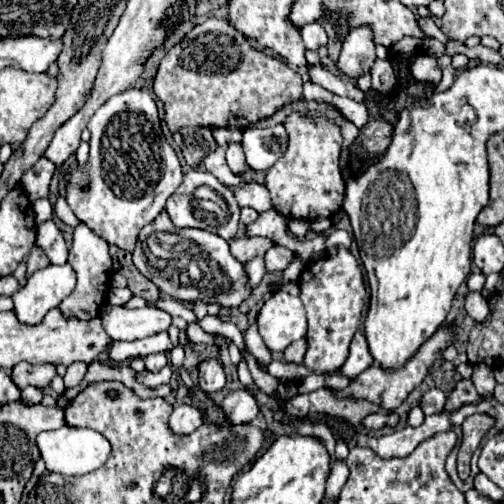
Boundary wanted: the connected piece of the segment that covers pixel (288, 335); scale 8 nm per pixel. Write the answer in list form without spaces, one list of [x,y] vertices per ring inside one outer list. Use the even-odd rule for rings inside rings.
[[[282,290],[264,302],[256,322],[272,352],[282,352],[294,340],[306,336],[306,310],[302,300]]]

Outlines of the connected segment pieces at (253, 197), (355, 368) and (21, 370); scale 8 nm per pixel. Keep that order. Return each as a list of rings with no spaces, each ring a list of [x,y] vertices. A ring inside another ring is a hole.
[[[242,184],[236,188],[234,192],[236,196],[236,202],[240,208],[244,206],[250,206],[254,208],[256,212],[266,212],[272,208],[270,204],[270,196],[268,196],[268,190],[262,186],[262,184]]]
[[[356,332],[352,344],[350,344],[350,356],[346,360],[346,364],[340,368],[340,372],[348,378],[356,378],[358,374],[362,374],[366,368],[370,368],[374,362],[374,358],[370,356],[368,350],[368,342],[366,336],[362,332]]]
[[[20,362],[12,368],[12,380],[16,380],[20,388],[26,388],[26,386],[46,388],[54,376],[56,376],[56,364]]]

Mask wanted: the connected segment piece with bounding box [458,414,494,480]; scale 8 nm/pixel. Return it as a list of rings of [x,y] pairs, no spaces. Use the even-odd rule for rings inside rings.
[[[472,414],[464,420],[462,424],[462,444],[460,444],[460,450],[458,450],[458,474],[460,474],[460,480],[468,480],[470,476],[470,458],[472,458],[472,452],[478,448],[482,436],[490,430],[490,426],[494,424],[494,420],[486,414]]]

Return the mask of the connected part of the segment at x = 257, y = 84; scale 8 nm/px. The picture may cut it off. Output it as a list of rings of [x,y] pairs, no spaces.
[[[208,18],[204,24],[194,26],[176,46],[170,48],[170,52],[162,58],[158,66],[158,74],[154,78],[154,94],[164,104],[166,110],[166,126],[170,132],[176,132],[184,126],[198,128],[198,126],[210,126],[210,128],[246,128],[250,122],[262,120],[272,116],[278,108],[282,108],[290,100],[302,98],[302,78],[298,72],[294,72],[288,64],[284,64],[278,58],[266,56],[264,52],[258,52],[254,46],[248,44],[236,28],[228,20],[222,18]]]

